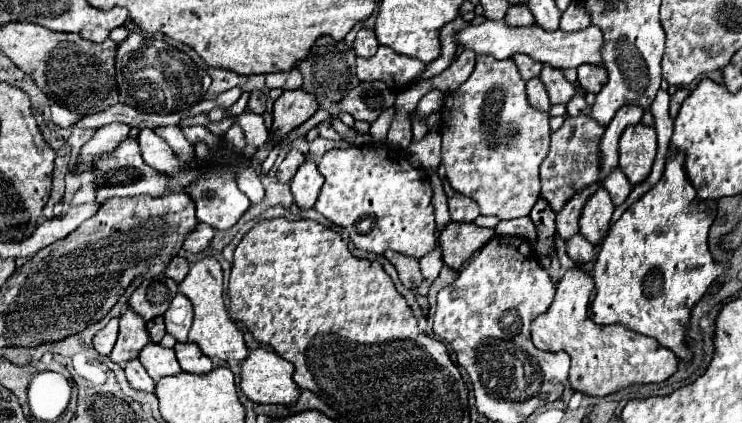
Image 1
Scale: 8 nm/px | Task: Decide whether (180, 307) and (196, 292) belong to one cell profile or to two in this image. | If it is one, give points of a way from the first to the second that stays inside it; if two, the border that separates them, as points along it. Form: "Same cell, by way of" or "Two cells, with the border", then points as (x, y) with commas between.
Two cells, with the border (179, 293), (187, 296), (187, 298), (189, 298), (194, 308), (194, 320), (191, 329), (188, 333), (188, 341)

